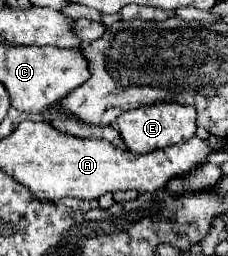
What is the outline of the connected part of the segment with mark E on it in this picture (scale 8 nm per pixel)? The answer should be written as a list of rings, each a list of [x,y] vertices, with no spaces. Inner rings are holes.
[[[155,103],[121,113],[121,117],[117,117],[115,121],[115,127],[131,153],[151,153],[155,149],[165,149],[169,145],[177,145],[191,139],[195,135],[195,115],[195,109],[187,105]]]

